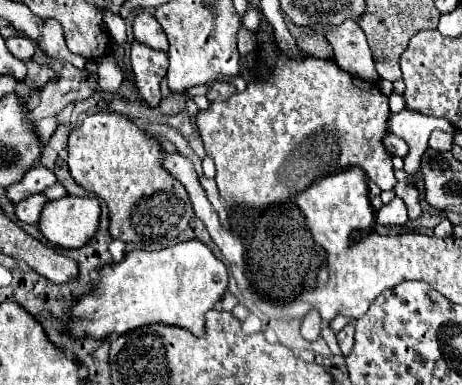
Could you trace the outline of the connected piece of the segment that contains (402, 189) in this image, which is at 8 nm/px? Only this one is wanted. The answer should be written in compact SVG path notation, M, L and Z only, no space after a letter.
M397 182L395 194L405 202L409 210L409 220L415 220L421 214L421 204L419 204L419 190L415 186L409 186L405 182Z

